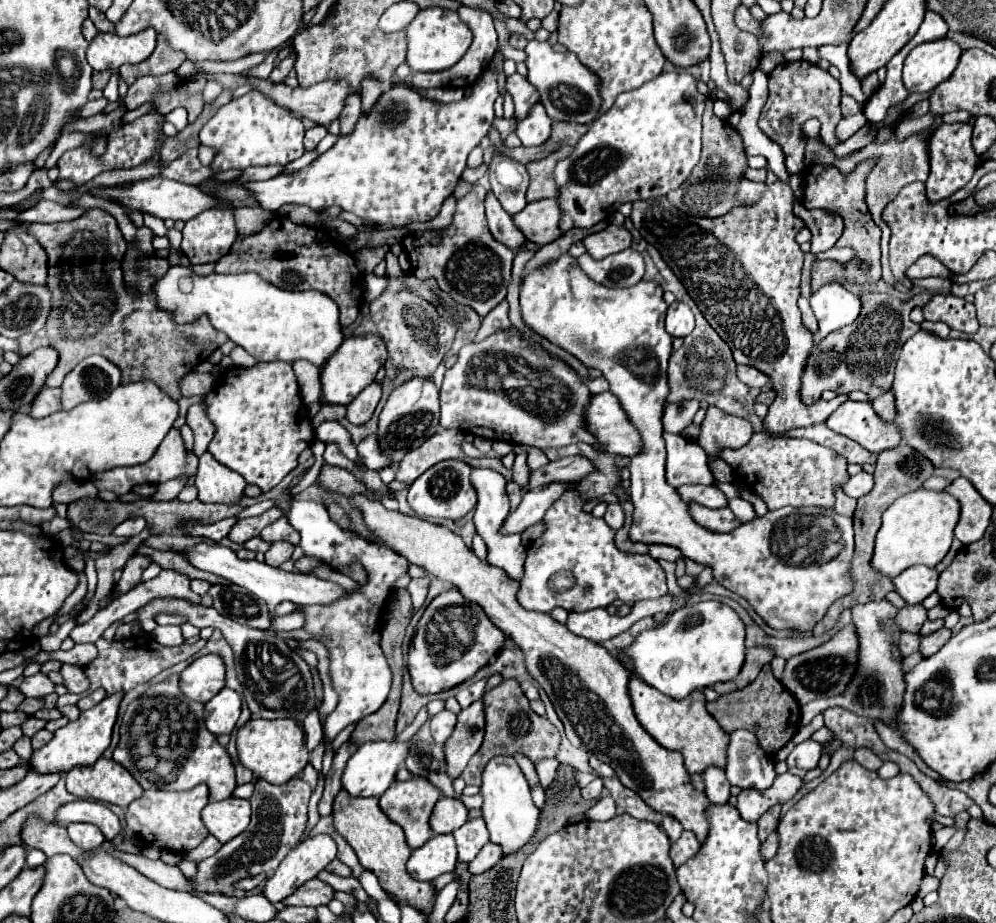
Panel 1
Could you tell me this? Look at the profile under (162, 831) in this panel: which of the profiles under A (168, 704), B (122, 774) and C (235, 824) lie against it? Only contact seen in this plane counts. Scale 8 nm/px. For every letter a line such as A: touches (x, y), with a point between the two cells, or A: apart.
A: touches (182, 790)
B: touches (135, 799)
C: touches (201, 819)

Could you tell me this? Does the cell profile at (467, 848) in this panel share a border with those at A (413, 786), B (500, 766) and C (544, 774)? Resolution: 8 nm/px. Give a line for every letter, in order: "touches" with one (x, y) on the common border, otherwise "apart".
A: apart
B: touches (486, 826)
C: apart

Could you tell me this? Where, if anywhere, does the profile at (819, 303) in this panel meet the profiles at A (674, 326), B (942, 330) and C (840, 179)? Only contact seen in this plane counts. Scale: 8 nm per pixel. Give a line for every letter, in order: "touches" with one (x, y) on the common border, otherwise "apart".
A: apart
B: apart
C: touches (825, 284)

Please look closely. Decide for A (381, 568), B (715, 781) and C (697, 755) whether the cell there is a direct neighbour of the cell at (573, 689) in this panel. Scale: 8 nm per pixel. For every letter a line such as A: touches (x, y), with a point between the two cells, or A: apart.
A: touches (399, 552)
B: touches (706, 796)
C: touches (649, 733)

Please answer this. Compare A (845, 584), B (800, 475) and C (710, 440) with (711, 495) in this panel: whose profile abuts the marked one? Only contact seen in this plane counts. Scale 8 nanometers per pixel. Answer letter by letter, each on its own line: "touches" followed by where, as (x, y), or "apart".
A: touches (680, 497)
B: apart
C: apart

